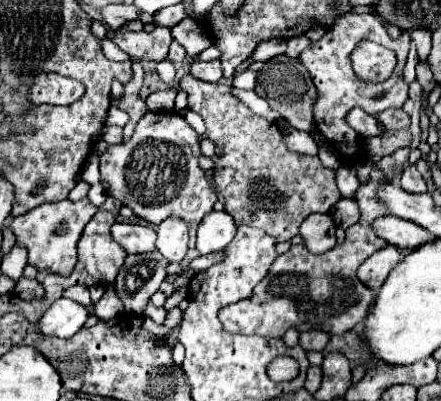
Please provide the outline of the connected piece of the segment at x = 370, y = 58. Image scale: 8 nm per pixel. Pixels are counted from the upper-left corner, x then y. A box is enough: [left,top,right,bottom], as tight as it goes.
[350,41,394,83]

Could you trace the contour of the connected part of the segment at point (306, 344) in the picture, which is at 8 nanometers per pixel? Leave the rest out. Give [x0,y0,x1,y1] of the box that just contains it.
[300,333,330,353]

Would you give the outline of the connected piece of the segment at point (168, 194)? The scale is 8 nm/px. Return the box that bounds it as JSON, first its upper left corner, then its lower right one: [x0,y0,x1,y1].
[100,113,216,251]

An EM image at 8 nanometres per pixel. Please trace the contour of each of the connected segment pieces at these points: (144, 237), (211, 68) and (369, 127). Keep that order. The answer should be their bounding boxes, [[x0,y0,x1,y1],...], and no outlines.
[[112,223,156,253],[190,61,222,83],[346,107,382,137]]

